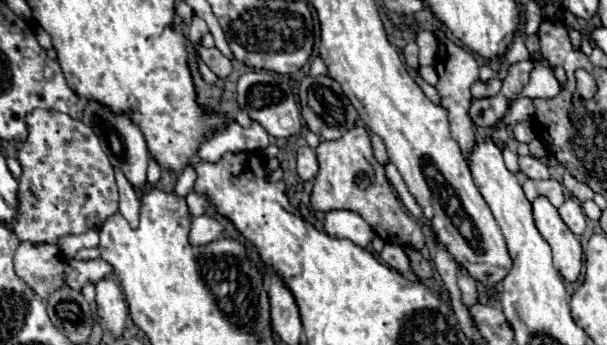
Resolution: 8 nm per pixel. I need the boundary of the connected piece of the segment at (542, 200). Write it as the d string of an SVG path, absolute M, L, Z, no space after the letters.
M538 197L532 207L534 223L546 243L552 247L554 267L566 281L576 281L582 271L582 245L578 237L568 229L556 207L546 197Z

